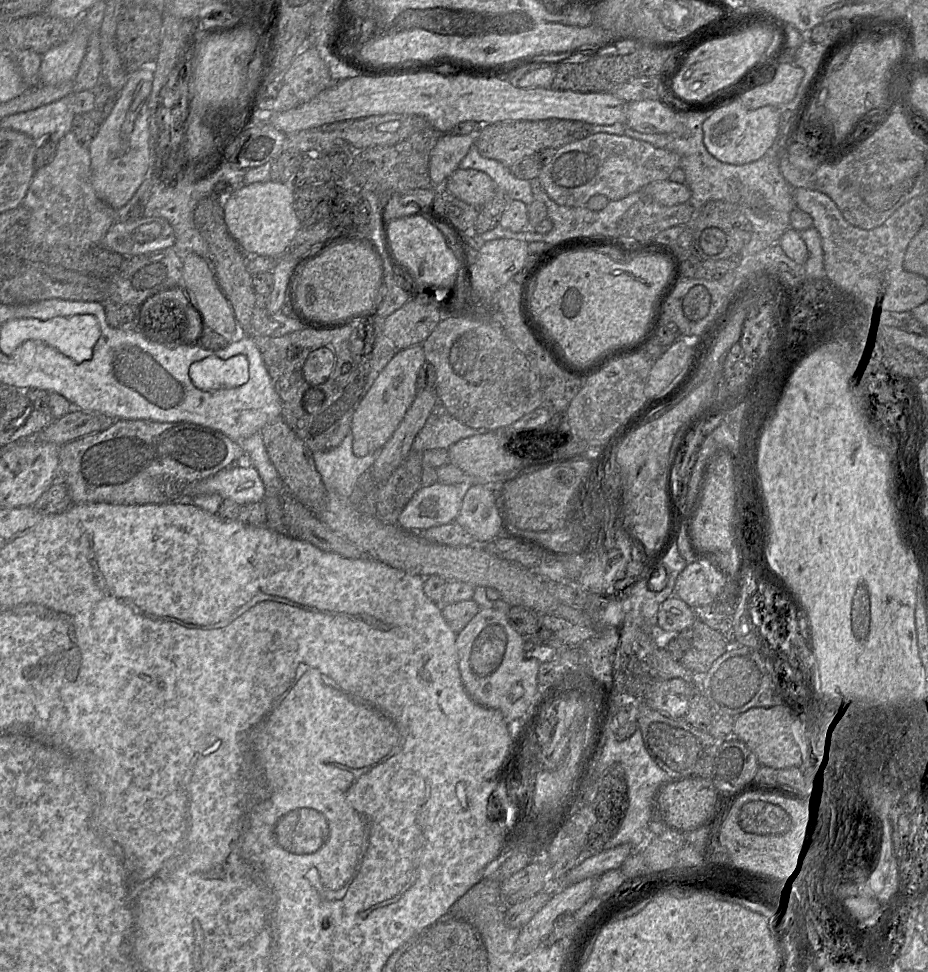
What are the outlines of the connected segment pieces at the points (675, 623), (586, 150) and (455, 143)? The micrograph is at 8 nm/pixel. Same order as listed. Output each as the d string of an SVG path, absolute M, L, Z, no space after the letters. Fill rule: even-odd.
M674 589L672 595L663 601L659 606L657 624L660 628L666 631L682 631L691 626L695 620L696 617L693 609L674 594Z
M596 133L555 148L554 155L544 161L538 179L549 198L557 204L585 207L594 195L604 195L614 201L642 191L652 182L668 179L678 167L680 157L672 151L625 134Z
M479 129L468 135L442 134L430 153L429 175L432 186L442 186L446 179L459 168L470 147L474 145Z

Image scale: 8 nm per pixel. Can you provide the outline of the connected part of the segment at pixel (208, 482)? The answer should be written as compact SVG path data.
M226 467L216 474L182 487L182 499L188 500L199 494L219 494L240 506L261 502L265 498L265 487L257 472L250 467Z

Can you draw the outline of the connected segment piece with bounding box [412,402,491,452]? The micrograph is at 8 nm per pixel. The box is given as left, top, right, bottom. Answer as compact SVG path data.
M439 402L416 435L412 451L424 452L429 449L449 449L461 439L484 434L488 429L473 429L451 416Z

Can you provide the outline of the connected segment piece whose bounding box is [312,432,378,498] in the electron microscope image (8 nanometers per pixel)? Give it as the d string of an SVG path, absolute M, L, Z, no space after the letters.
M347 434L339 446L325 452L312 452L315 467L327 492L349 498L359 477L370 470L378 452L364 457L353 453L353 435Z

